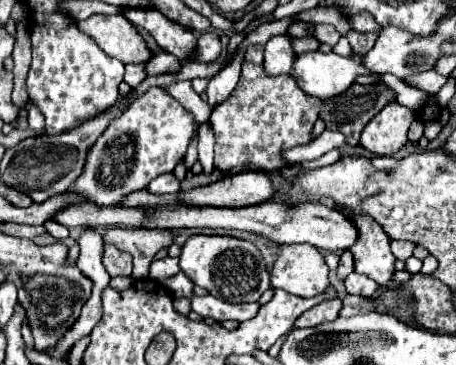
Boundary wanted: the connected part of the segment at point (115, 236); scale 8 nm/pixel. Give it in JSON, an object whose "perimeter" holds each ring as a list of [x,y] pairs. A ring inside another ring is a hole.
{"perimeter":[[[111,227],[103,235],[105,245],[115,245],[121,251],[131,253],[133,257],[133,273],[131,277],[147,279],[149,277],[149,265],[155,257],[155,253],[161,247],[169,247],[173,243],[171,233],[161,229],[135,229],[135,227]]]}

